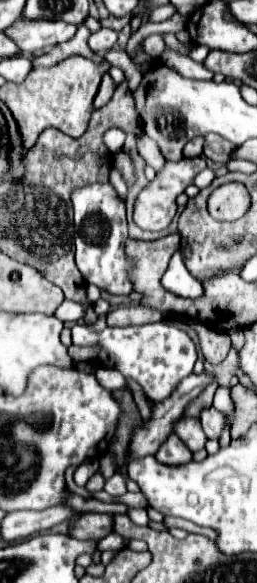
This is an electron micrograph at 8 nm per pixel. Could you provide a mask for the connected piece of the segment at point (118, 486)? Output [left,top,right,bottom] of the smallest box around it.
[104,472,126,496]

